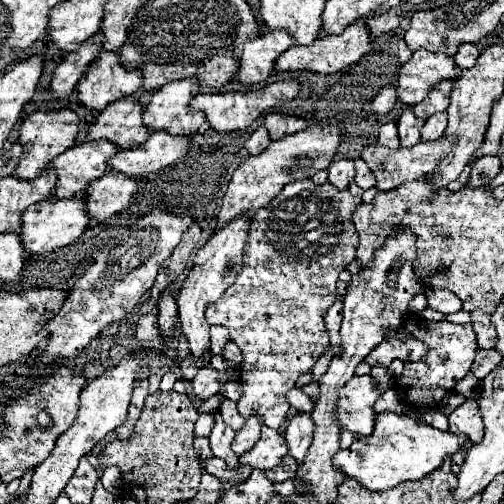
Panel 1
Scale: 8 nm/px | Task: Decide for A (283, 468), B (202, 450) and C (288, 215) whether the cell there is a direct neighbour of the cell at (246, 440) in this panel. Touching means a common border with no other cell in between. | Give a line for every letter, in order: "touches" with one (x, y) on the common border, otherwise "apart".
A: apart
B: apart
C: touches (258, 417)

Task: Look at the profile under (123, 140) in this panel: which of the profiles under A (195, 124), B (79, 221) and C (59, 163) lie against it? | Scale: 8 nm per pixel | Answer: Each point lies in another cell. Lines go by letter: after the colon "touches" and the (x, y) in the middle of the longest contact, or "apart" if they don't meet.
A: touches (144, 123)
B: apart
C: touches (108, 141)

